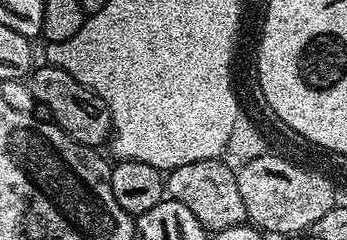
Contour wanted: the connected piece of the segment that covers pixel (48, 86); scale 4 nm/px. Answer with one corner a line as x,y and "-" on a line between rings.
38,65
31,70
28,76
30,92
34,102
44,102
49,106
53,122
69,139
75,139
80,145
101,148
111,138
110,109
103,99
99,99
94,92
89,91
80,81
73,79
70,74
59,67

